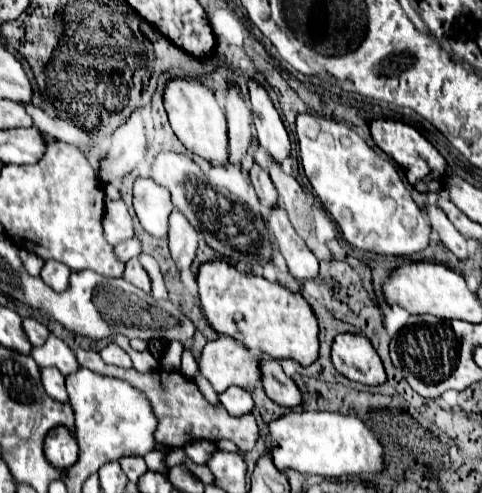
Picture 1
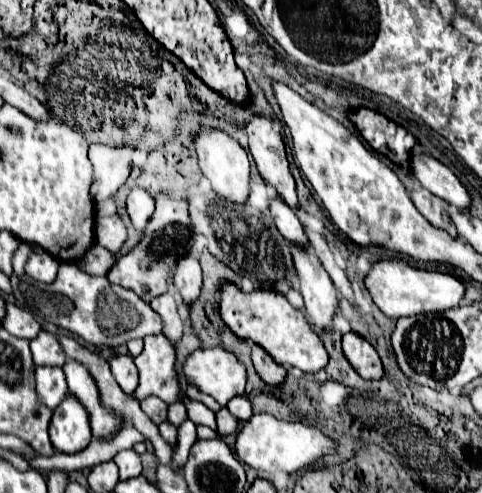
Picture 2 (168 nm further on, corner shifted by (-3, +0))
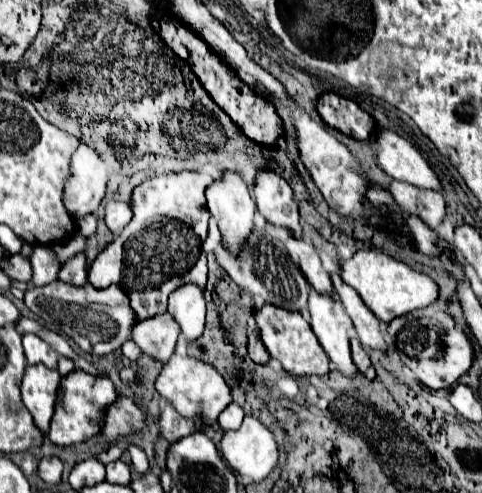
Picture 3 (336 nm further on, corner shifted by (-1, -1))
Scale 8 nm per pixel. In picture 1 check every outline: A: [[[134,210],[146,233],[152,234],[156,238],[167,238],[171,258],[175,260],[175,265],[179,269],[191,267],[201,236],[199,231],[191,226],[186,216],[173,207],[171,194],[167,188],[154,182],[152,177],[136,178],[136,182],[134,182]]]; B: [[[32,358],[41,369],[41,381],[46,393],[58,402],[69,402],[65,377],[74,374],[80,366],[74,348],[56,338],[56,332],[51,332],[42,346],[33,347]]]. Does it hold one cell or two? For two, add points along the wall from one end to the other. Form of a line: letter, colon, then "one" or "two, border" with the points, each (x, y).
A: two, border (173, 207), (168, 214), (167, 237)
B: two, border (40, 368), (52, 366), (65, 376)

